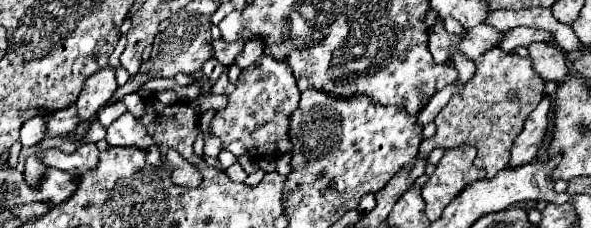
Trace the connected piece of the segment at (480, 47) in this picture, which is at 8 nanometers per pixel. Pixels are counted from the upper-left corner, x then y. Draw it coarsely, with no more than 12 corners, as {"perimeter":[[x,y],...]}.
{"perimeter":[[481,24],[467,30],[467,40],[451,52],[477,58],[503,40],[495,26]]}

